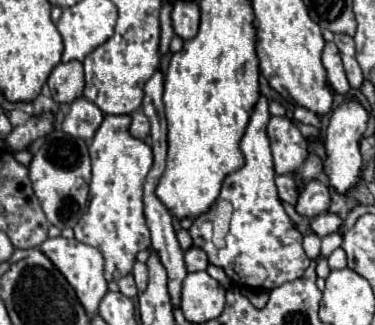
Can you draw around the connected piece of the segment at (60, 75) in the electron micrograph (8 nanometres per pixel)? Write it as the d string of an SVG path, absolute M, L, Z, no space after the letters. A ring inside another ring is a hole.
M69 61L69 63L59 63L47 81L53 101L57 103L73 103L83 95L85 79L83 79L83 65L79 61Z

